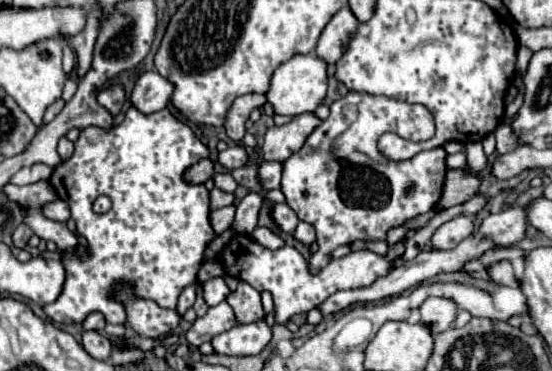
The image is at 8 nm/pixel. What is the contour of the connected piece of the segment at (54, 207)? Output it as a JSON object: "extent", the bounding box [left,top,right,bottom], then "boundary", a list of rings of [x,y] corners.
{"extent":[43,199,71,221],"boundary":[[[61,199],[47,203],[47,205],[43,207],[43,213],[45,213],[45,217],[55,219],[55,221],[67,221],[67,219],[71,217],[69,205],[67,205],[65,201],[61,201]]]}

